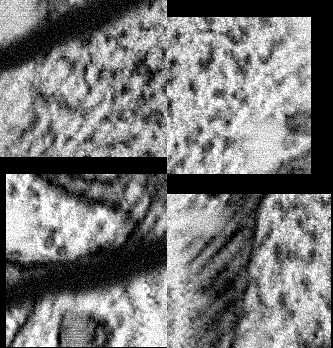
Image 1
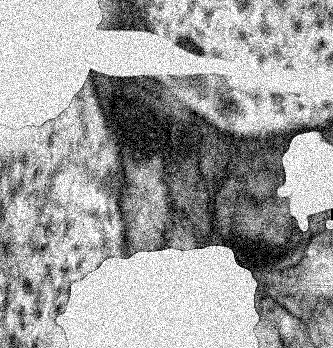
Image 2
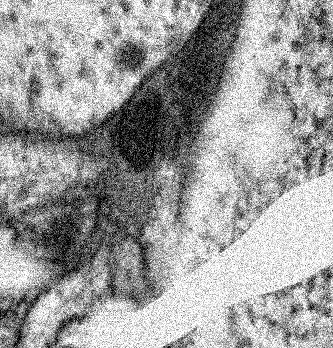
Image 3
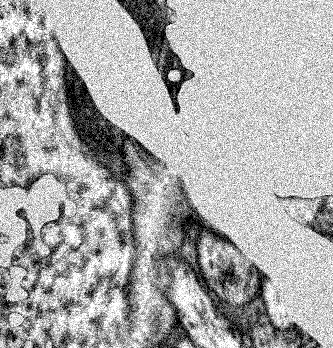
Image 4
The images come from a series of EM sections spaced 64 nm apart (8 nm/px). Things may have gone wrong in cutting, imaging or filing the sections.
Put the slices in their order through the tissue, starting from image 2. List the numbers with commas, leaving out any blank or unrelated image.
2, 1, 3, 4

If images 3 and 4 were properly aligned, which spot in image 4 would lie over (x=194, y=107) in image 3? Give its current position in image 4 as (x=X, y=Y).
(x=96, y=128)

